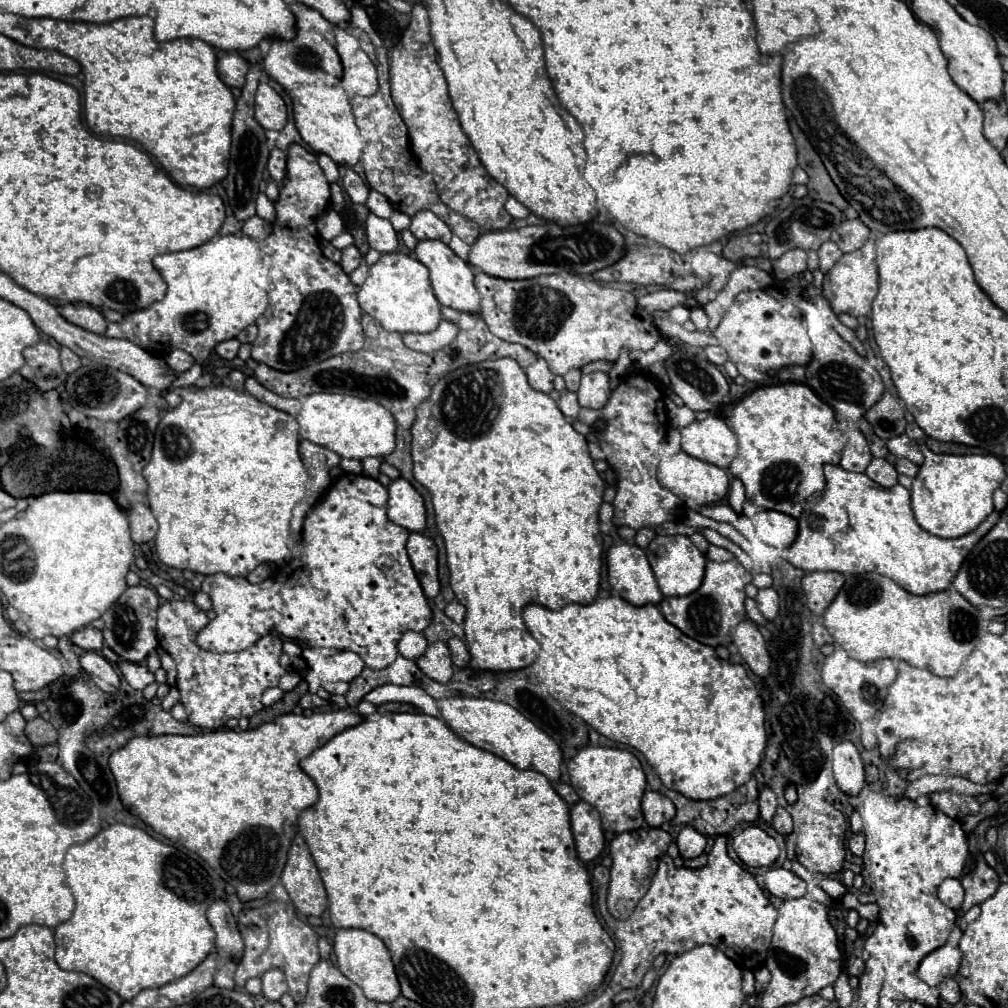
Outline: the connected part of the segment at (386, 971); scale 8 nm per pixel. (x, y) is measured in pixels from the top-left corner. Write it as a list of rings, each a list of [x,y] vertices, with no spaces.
[[[341,928],[333,939],[333,951],[336,956],[336,964],[339,964],[341,972],[355,984],[359,984],[369,1000],[375,1002],[393,1002],[399,994],[399,980],[395,974],[395,966],[391,962],[391,954],[383,940],[379,940],[375,934],[367,930],[357,928]]]

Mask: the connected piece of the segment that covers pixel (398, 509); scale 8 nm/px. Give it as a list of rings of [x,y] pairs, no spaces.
[[[397,478],[391,482],[387,514],[395,524],[405,526],[407,530],[417,530],[417,532],[425,530],[427,524],[425,502],[407,478]]]

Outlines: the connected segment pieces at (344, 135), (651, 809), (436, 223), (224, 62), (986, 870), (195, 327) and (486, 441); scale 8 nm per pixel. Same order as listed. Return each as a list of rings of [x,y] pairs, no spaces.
[[[299,2],[293,4],[291,10],[297,18],[297,36],[293,40],[273,40],[263,60],[263,70],[291,92],[295,126],[303,142],[315,152],[327,154],[335,164],[355,166],[363,156],[365,140],[359,136],[349,96],[341,86],[343,64],[335,50],[333,24],[317,10]]]
[[[647,790],[643,796],[643,812],[645,812],[647,822],[659,828],[675,816],[675,804],[667,796],[655,790]]]
[[[421,210],[413,216],[413,222],[409,226],[409,230],[413,232],[413,236],[417,240],[441,240],[445,244],[449,244],[453,232],[451,228],[437,218],[431,210]]]
[[[235,52],[219,58],[219,78],[231,88],[243,88],[249,68],[251,68],[251,64]]]
[[[983,860],[977,862],[975,870],[965,874],[961,878],[961,884],[965,888],[965,900],[961,910],[967,912],[971,906],[981,904],[983,900],[987,900],[991,894],[995,894],[997,886],[999,886],[999,876],[993,868],[989,868]]]
[[[221,234],[197,248],[181,250],[181,252],[165,252],[153,258],[155,268],[163,274],[167,282],[167,294],[163,300],[151,304],[145,310],[129,312],[121,322],[109,322],[107,324],[107,336],[111,338],[125,338],[147,352],[153,352],[157,356],[165,356],[171,348],[181,348],[189,352],[197,362],[205,360],[205,352],[211,352],[219,342],[235,338],[243,328],[255,324],[255,320],[267,310],[267,298],[265,290],[261,290],[251,280],[251,268],[259,260],[259,246],[257,242],[243,234]]]
[[[511,358],[467,364],[439,378],[437,384],[433,386],[433,394],[417,408],[417,420],[411,432],[413,432],[413,444],[411,444],[413,474],[415,474],[415,480],[421,482],[433,496],[436,526],[445,542],[447,566],[451,572],[449,582],[457,600],[467,608],[463,630],[465,630],[465,640],[471,654],[471,666],[475,670],[519,670],[535,662],[541,650],[537,640],[527,632],[519,616],[519,610],[525,604],[537,602],[547,608],[563,608],[569,602],[591,604],[599,594],[599,580],[601,580],[599,570],[601,570],[601,554],[603,554],[603,542],[601,542],[601,530],[599,530],[599,506],[603,502],[605,482],[599,476],[599,472],[593,468],[593,458],[589,456],[587,442],[579,432],[573,430],[573,426],[561,414],[553,398],[529,386],[525,372]]]

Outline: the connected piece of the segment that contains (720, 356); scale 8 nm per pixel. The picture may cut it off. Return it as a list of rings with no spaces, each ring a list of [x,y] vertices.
[[[707,346],[705,352],[707,352],[707,358],[709,358],[711,362],[719,364],[719,366],[727,362],[727,354],[725,354],[725,350],[723,350],[721,346]]]

